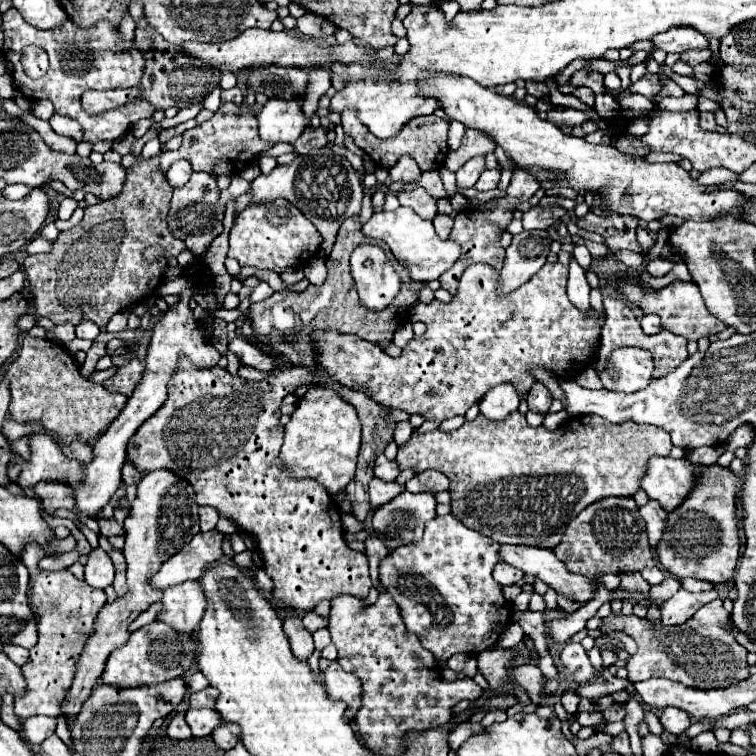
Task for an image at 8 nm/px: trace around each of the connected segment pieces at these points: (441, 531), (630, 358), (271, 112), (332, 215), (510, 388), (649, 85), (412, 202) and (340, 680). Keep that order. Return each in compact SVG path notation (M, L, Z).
M444 515L426 525L422 541L398 547L380 561L382 587L390 591L394 603L400 607L400 615L408 631L418 635L420 643L426 647L426 651L432 651L440 667L444 667L454 653L480 653L496 645L500 633L510 623L512 603L504 598L500 583L496 583L492 577L494 565L500 561L498 551L500 545L496 541L464 527L456 517Z
M638 347L614 349L608 355L606 367L598 373L604 389L634 393L652 381L654 361L650 351Z
M270 99L258 111L260 137L274 143L294 143L308 127L308 117L302 111L302 99Z
M330 147L310 151L304 157L296 157L288 165L278 165L268 175L258 175L250 183L250 189L254 195L252 203L268 203L278 197L284 197L292 205L296 205L316 225L316 229L324 237L324 241L320 245L322 257L330 255L332 243L336 241L336 233L338 233L342 221L358 215L362 197L364 197L360 173L350 165L350 161L346 157L336 155Z
M512 383L506 385L498 385L494 389L490 389L490 393L486 393L480 401L480 411L484 415L488 415L488 419L500 419L510 415L512 411L518 409L518 391Z
M646 71L644 73L644 77L642 77L638 83L634 83L630 89L626 89L614 98L616 101L620 101L629 94L640 93L640 95L644 95L644 97L652 99L656 93L660 93L660 91L662 91L662 87L664 87L662 77L658 74L652 74Z
M422 187L412 189L412 191L398 191L396 197L398 197L400 205L412 207L420 217L434 219L434 215L436 215L436 199L432 199Z
M332 661L332 665L326 669L324 673L324 681L326 681L326 689L328 695L334 701L344 701L348 705L344 721L352 723L356 719L356 711L360 709L360 693L362 693L362 683L352 675L346 673L338 661Z

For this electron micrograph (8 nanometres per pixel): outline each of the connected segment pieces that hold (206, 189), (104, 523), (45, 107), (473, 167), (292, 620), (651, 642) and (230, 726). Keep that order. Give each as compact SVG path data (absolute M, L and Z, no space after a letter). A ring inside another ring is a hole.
M194 173L184 187L174 189L166 223L168 223L170 231L172 231L172 235L176 235L180 241L184 241L186 249L192 251L196 257L200 257L206 251L206 247L224 231L222 219L224 219L224 207L220 205L220 189L216 185L216 177L214 175ZM192 205L198 205L198 219L180 219L178 211L184 209L184 207L188 209Z
M102 515L94 517L100 523L100 535L104 537L112 537L112 535L124 535L124 527L120 523L116 523L114 519L102 519Z
M42 99L42 101L34 101L34 115L48 121L52 115L54 115L54 105L52 101L48 99Z
M476 157L476 159L470 159L468 163L464 163L458 173L456 173L456 179L458 179L458 185L460 187L474 187L474 183L478 181L480 177L480 171L486 169L486 163L484 163L484 157Z
M286 611L286 617L284 617L284 631L290 639L290 645L292 645L292 651L298 659L308 659L314 651L314 641L312 641L312 633L308 633L302 625L302 619L300 615L292 615L292 611Z
M716 599L698 609L698 613L688 619L684 625L658 629L650 621L636 615L610 615L602 619L602 633L624 631L638 643L638 653L630 657L626 669L630 681L644 681L650 677L666 677L688 687L698 689L724 689L748 679L748 651L738 645L734 635L728 631L730 613L722 607L722 601Z
M224 723L222 727L214 729L212 739L214 739L214 743L216 743L220 749L228 751L228 749L232 749L232 747L240 741L240 727L236 727L234 723Z

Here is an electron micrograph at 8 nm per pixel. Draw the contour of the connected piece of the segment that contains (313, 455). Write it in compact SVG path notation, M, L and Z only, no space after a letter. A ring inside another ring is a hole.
M312 387L308 389L292 413L290 423L286 425L284 445L280 451L282 461L288 465L290 473L296 479L316 479L328 489L330 495L336 495L340 489L352 481L356 469L356 457L360 451L360 421L356 409L346 403L334 389Z

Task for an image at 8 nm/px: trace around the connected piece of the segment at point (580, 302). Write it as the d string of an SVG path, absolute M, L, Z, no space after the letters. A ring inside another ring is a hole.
M572 259L572 263L569 264L568 273L568 299L570 303L580 309L582 313L590 315L590 287L588 287L588 281L584 277L584 271L582 267L576 263L576 259Z

